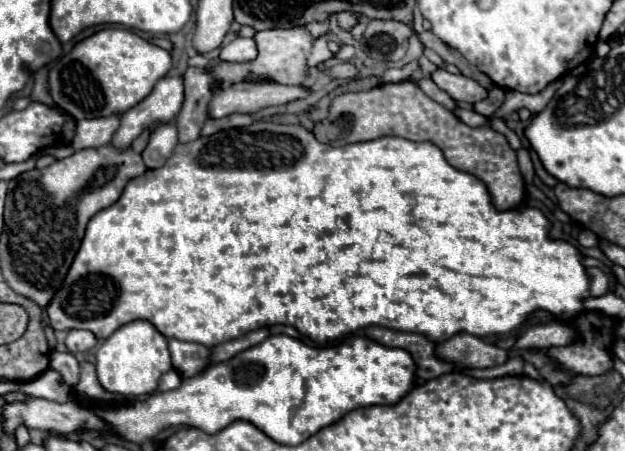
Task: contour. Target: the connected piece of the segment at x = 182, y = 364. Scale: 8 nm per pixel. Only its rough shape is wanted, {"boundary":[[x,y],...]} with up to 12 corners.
{"boundary":[[169,339],[173,369],[185,379],[207,367],[209,347]]}

